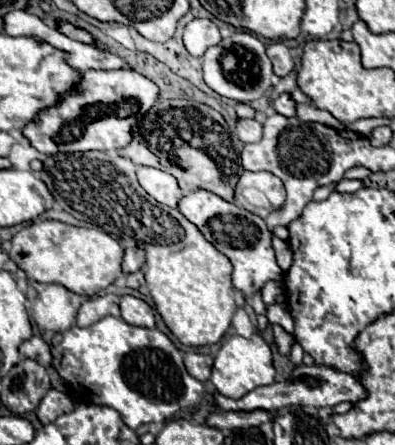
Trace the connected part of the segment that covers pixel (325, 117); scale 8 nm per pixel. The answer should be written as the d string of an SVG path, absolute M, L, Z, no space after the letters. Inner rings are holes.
M299 103L297 105L297 119L303 123L323 123L323 125L329 125L333 129L343 129L343 123L339 123L329 111L317 109L311 103Z

